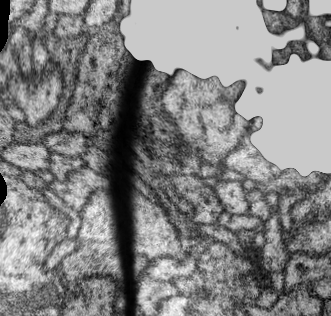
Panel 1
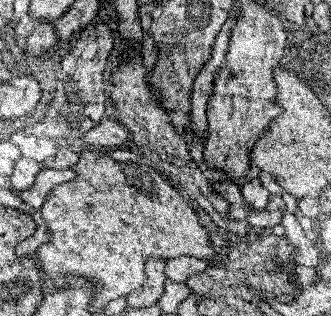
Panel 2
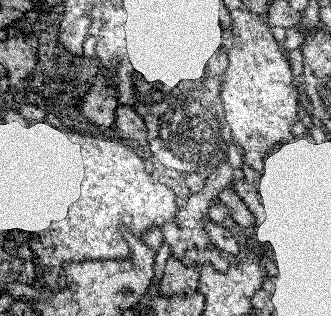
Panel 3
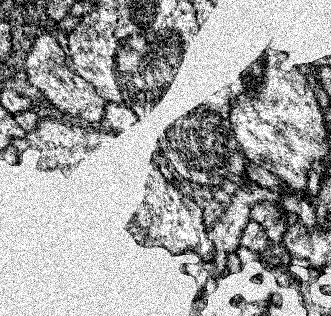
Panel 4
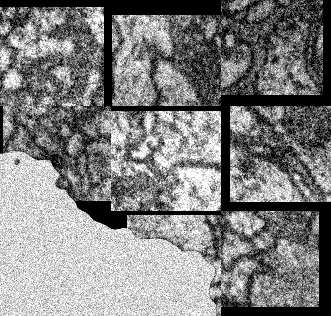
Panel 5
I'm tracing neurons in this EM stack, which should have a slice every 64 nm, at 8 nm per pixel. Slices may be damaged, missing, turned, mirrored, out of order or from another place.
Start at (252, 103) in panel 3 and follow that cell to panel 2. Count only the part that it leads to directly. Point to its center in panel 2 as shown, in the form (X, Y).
(298, 143)

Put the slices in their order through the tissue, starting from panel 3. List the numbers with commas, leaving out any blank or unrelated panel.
3, 4, 5, 1, 2

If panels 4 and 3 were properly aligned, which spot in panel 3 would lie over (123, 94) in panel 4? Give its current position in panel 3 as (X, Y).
(131, 99)

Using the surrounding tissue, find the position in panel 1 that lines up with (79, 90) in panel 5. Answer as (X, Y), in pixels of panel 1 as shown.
(153, 81)

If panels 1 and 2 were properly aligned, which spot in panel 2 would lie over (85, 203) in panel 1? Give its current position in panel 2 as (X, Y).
(39, 202)

